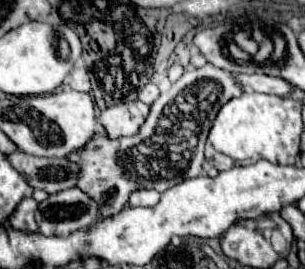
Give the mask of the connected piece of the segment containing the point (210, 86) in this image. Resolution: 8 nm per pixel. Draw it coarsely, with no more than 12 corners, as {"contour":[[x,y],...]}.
{"contour":[[187,69],[133,137],[95,135],[67,161],[121,213],[137,189],[199,177],[221,105],[243,89]]}

